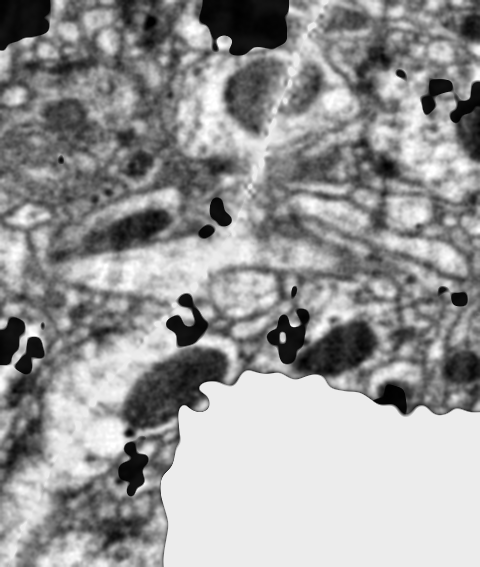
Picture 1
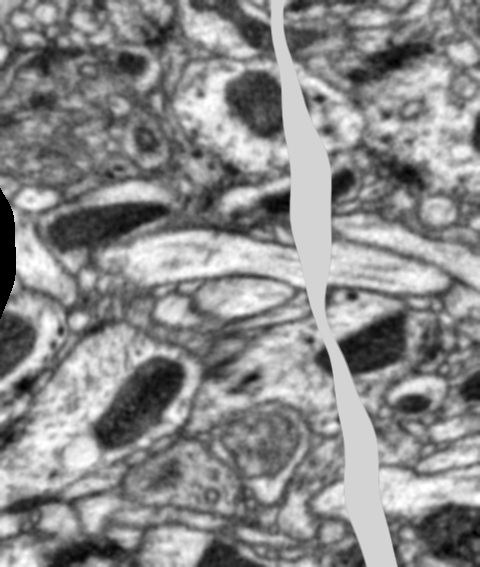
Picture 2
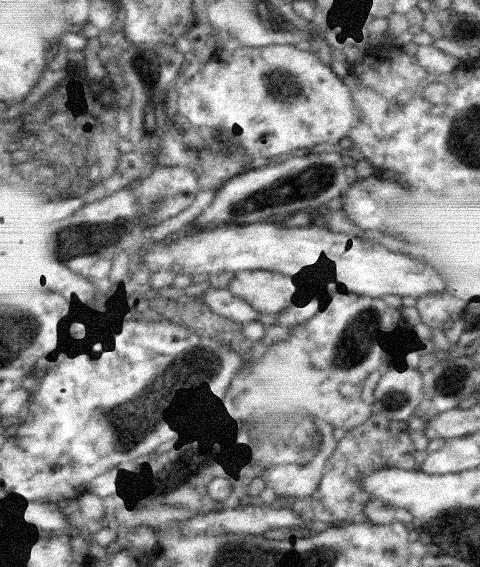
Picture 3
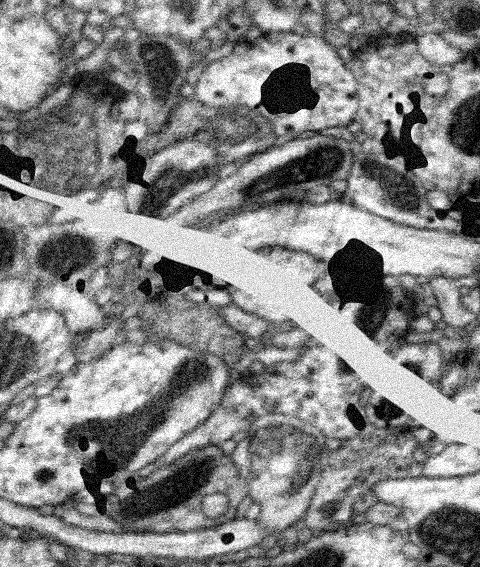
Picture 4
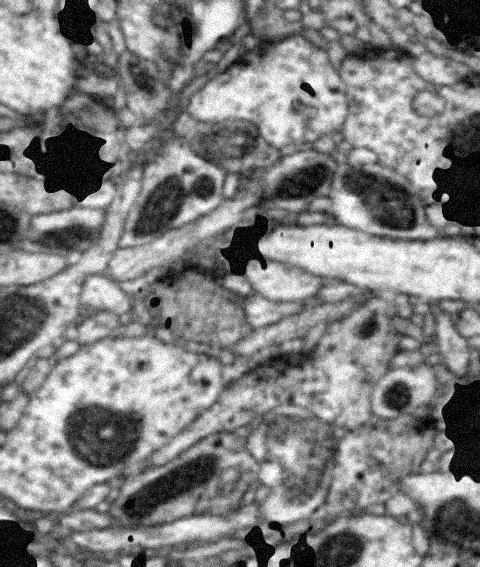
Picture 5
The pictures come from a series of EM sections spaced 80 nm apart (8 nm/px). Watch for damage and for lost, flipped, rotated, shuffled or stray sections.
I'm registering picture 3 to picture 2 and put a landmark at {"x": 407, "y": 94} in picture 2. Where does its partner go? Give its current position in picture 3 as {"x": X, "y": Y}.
{"x": 386, "y": 97}

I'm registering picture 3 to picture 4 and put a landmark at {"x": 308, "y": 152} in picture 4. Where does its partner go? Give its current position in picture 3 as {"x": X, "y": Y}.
{"x": 295, "y": 172}

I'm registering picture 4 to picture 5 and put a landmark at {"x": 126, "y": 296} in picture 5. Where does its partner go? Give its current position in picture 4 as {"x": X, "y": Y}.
{"x": 116, "y": 315}

